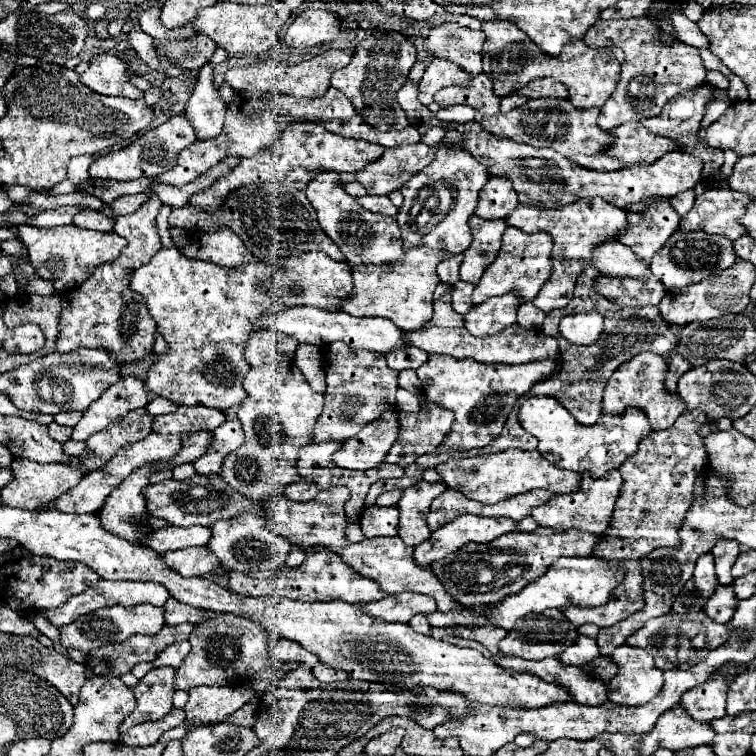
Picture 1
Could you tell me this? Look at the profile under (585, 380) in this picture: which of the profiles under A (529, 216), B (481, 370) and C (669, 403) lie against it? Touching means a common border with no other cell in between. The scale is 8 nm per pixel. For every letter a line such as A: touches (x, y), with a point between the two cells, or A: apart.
A: touches (573, 292)
B: touches (546, 377)
C: touches (624, 363)

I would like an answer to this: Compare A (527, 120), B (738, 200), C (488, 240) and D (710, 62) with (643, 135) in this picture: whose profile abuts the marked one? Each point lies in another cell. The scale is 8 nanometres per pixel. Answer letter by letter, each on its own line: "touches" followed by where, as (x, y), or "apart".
A: touches (609, 144)
B: apart
C: apart
D: apart

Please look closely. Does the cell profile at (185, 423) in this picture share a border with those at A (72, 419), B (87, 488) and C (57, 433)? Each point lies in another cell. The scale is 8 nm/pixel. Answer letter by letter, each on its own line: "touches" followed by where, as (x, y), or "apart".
A: apart
B: touches (166, 434)
C: apart

